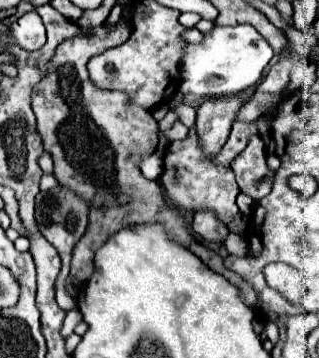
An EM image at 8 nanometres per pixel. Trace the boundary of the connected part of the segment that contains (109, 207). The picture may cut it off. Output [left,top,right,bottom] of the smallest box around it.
[31,18,259,310]

